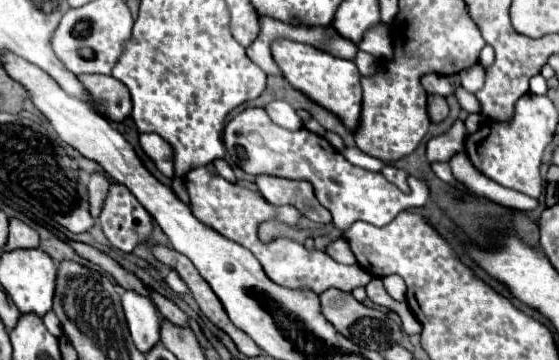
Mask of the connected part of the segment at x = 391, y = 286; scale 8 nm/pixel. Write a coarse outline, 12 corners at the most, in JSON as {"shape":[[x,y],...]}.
{"shape":[[384,276],[384,288],[394,298],[406,300],[406,284],[400,276]]}

